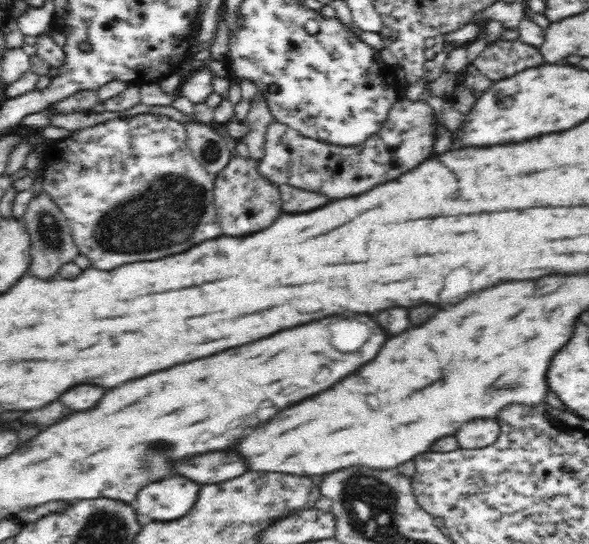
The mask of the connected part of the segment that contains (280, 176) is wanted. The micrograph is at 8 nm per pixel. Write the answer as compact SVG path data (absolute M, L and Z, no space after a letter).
M398 99L394 109L389 113L387 121L383 123L383 129L369 137L365 143L357 147L339 147L323 141L317 141L309 137L303 137L298 131L288 125L275 122L271 123L265 136L265 157L259 160L259 172L265 174L271 182L281 185L289 184L307 191L319 191L329 197L351 197L369 191L371 187L397 179L401 173L411 171L417 167L423 159L427 159L427 153L432 151L434 140L434 117L435 113L424 101L409 102L409 100Z

